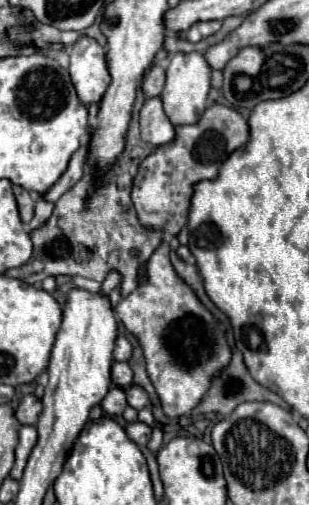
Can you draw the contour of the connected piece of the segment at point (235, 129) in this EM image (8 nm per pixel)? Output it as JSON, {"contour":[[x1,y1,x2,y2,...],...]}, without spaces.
{"contour":[[211,105,193,125,179,125,177,139,169,145,157,147,139,165,139,173,135,175,131,191,139,221,147,227,179,235,179,231,169,231,169,227,183,227,187,223,193,185,203,179,215,179,221,163,247,141,249,141,247,119,235,109,225,105]]}

